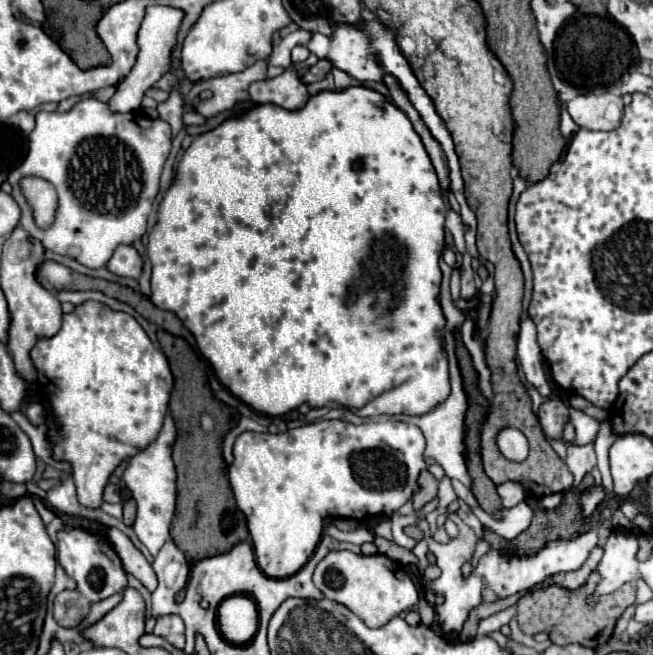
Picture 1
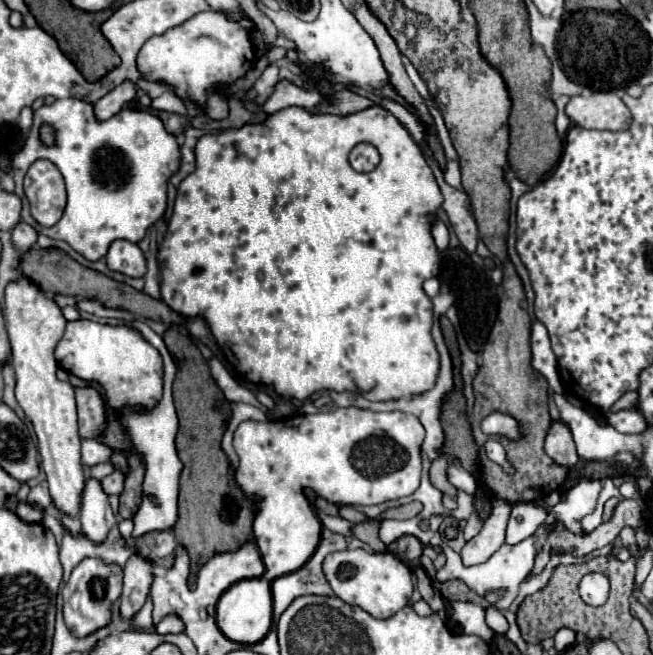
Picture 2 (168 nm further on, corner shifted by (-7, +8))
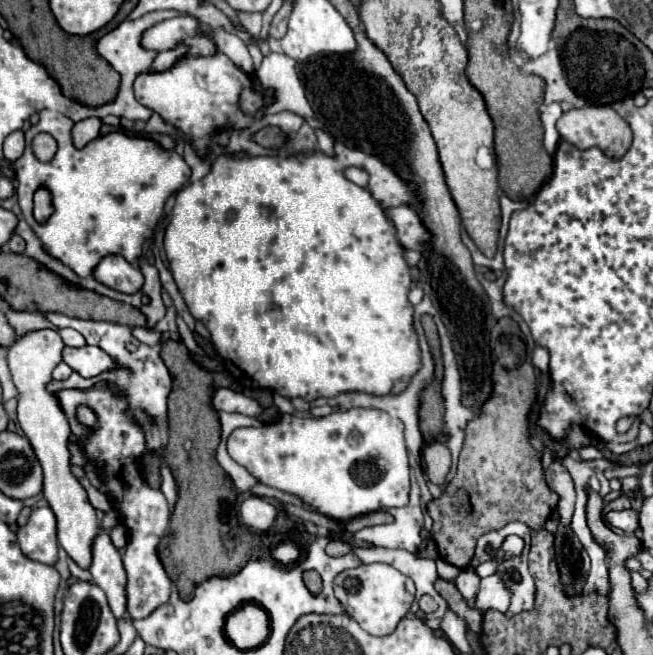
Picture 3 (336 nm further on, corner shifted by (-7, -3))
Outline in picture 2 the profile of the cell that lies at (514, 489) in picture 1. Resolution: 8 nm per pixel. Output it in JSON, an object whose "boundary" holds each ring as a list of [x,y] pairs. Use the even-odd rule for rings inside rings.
{"boundary":[[[499,497],[493,499],[491,517],[485,521],[479,535],[467,541],[465,547],[461,549],[461,557],[465,565],[477,565],[487,561],[505,543],[505,529],[507,529],[511,509],[513,509],[513,503]]]}

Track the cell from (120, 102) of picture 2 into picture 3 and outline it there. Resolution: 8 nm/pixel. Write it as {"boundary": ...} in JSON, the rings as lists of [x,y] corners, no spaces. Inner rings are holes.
{"boundary":[[[87,118],[87,120],[77,122],[71,130],[71,138],[73,138],[75,148],[83,148],[91,140],[95,140],[99,136],[99,128],[101,128],[101,120],[97,120],[97,118]]]}

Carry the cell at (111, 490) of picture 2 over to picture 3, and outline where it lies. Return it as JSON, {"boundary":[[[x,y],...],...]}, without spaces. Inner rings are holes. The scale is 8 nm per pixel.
{"boundary":[[[79,478],[79,482],[83,484],[83,488],[85,488],[87,496],[89,496],[89,502],[91,502],[91,506],[93,506],[95,510],[109,512],[109,510],[113,508],[113,506],[111,506],[111,502],[109,502],[109,498],[107,498],[103,492],[99,492],[97,488],[93,488],[93,486],[91,486],[91,482],[89,482],[87,478]]]}

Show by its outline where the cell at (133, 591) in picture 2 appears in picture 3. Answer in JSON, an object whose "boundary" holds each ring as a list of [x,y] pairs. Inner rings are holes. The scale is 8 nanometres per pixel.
{"boundary":[[[95,384],[89,390],[59,390],[59,406],[63,408],[71,434],[77,436],[83,456],[89,460],[83,470],[91,484],[107,494],[113,508],[121,514],[123,524],[129,528],[129,542],[123,554],[127,570],[127,614],[129,618],[147,618],[157,606],[165,604],[171,594],[171,580],[157,554],[157,544],[169,526],[169,504],[161,490],[149,488],[137,472],[137,460],[147,450],[145,432],[127,416],[127,400],[117,394],[113,384]],[[87,406],[97,414],[99,426],[87,428],[77,420],[77,408]]]}

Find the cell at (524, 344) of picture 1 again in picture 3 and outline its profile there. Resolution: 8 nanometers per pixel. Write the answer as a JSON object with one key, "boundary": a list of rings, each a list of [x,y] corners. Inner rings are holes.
{"boundary":[[[535,348],[533,352],[533,364],[541,370],[541,372],[547,372],[549,370],[549,352],[545,348]]]}

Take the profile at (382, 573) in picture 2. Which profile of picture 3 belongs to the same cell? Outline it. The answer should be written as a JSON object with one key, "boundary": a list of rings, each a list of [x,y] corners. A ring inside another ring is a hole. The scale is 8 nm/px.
{"boundary":[[[361,564],[353,570],[343,570],[335,578],[337,600],[343,604],[345,612],[355,618],[359,626],[371,636],[391,634],[397,628],[399,620],[409,612],[413,594],[413,580],[389,564]]]}

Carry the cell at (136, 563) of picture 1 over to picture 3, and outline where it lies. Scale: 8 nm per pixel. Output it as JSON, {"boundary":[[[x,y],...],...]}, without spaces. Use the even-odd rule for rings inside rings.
{"boundary":[[[117,524],[115,528],[111,528],[109,530],[109,538],[111,538],[111,542],[113,542],[113,546],[121,552],[123,548],[125,548],[125,544],[127,544],[127,536],[125,536],[125,526],[123,524]]]}

